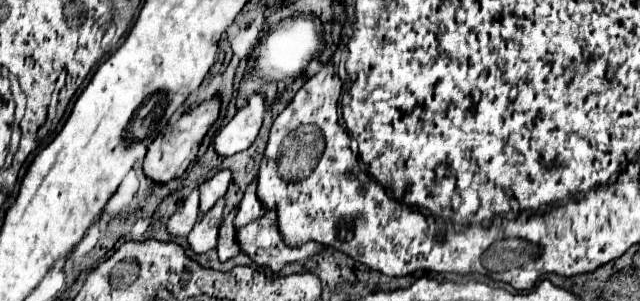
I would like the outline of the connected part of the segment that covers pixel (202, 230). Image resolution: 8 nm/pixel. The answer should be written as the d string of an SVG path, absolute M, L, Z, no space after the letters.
M220 199L204 217L200 223L194 225L194 229L188 235L188 245L196 255L202 255L210 249L216 247L216 237L218 237L218 227L222 221L222 209L224 209L224 199Z

